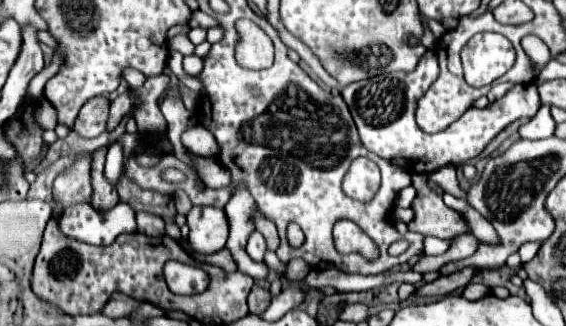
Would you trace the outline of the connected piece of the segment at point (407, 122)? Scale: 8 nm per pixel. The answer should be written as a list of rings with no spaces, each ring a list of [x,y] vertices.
[[[426,51],[412,73],[384,73],[380,77],[356,81],[342,89],[342,97],[350,107],[362,145],[368,151],[400,165],[408,173],[432,173],[444,165],[466,163],[468,159],[474,159],[504,127],[522,117],[532,119],[540,109],[540,99],[534,85],[514,85],[502,99],[490,103],[484,109],[470,107],[458,121],[448,125],[448,129],[438,135],[428,135],[416,125],[416,101],[436,81],[438,73],[440,69],[436,53]]]

